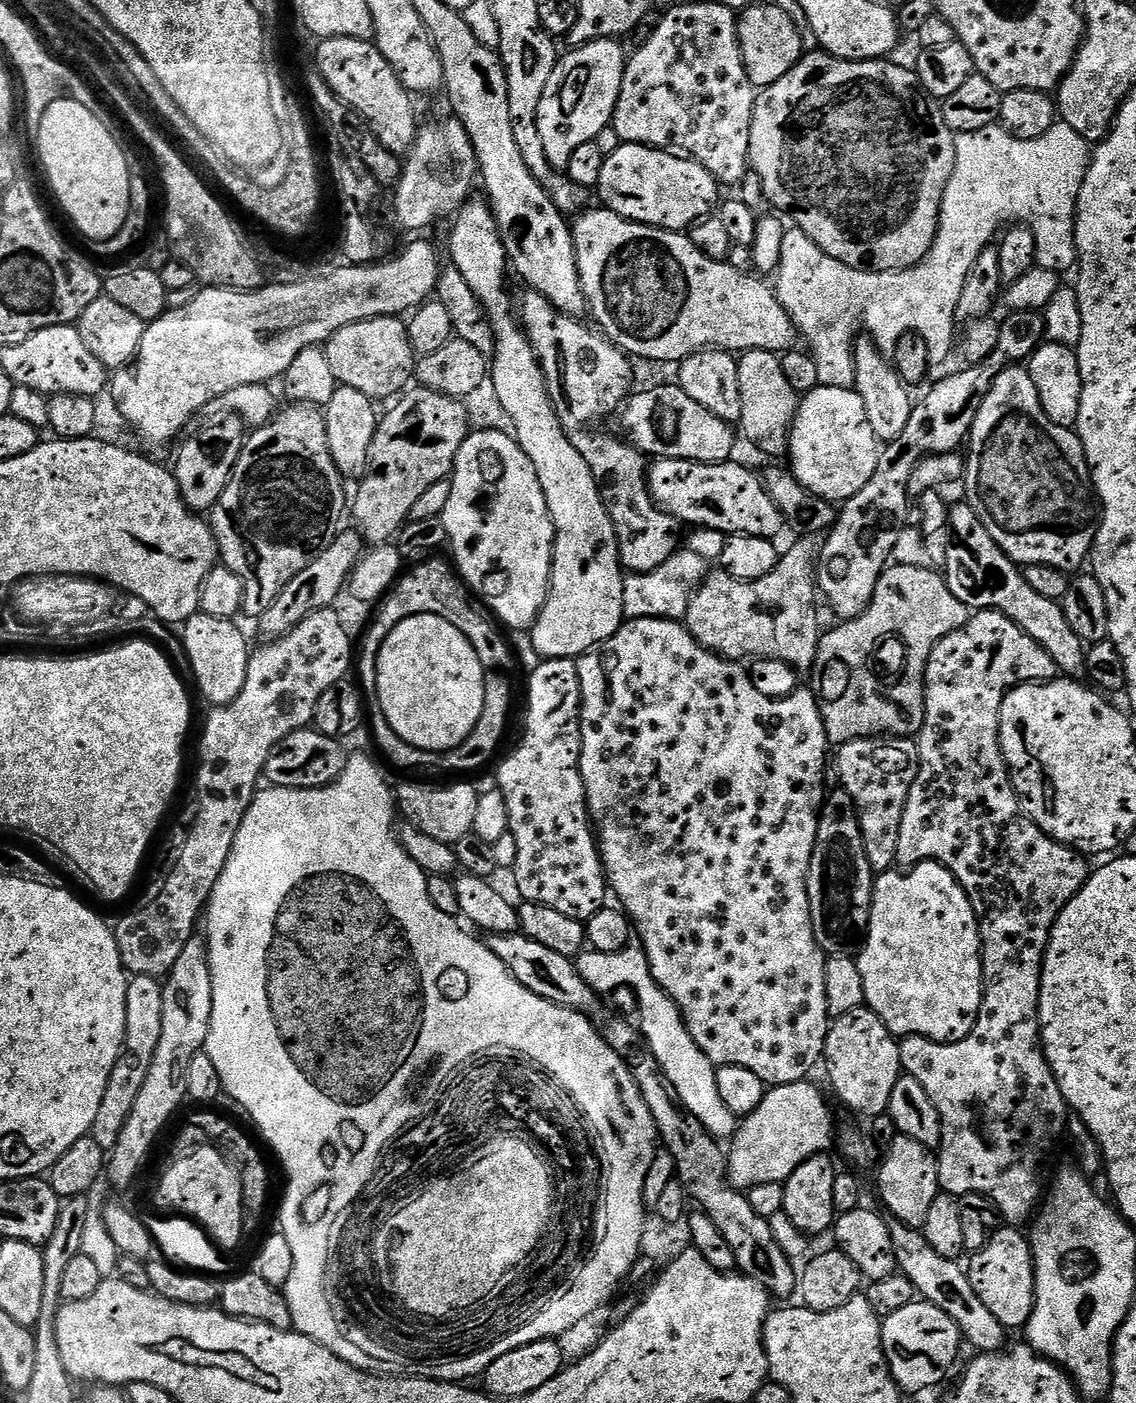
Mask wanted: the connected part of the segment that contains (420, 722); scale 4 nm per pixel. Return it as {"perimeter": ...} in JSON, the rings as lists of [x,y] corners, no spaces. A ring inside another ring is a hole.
{"perimeter":[[[418,614],[398,622],[376,655],[376,689],[382,714],[386,714],[386,722],[390,722],[398,738],[423,752],[448,752],[466,742],[474,726],[478,726],[478,718],[482,718],[485,675],[483,662],[462,630],[434,614]]]}

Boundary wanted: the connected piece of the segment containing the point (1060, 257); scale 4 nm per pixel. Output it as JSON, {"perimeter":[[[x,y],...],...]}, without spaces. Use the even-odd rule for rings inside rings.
{"perimeter":[[[1057,122],[1054,126],[1050,126],[1050,130],[1046,130],[1046,134],[1042,134],[1042,138],[1034,138],[1033,140],[1019,140],[1008,133],[1005,128],[993,126],[991,128],[983,128],[982,130],[974,130],[973,132],[958,132],[956,137],[956,161],[954,162],[954,174],[950,174],[950,182],[946,186],[946,194],[942,198],[942,206],[940,207],[940,225],[938,226],[938,234],[936,241],[932,247],[932,252],[918,266],[907,268],[906,270],[894,270],[893,272],[863,272],[857,268],[846,266],[842,262],[838,262],[834,258],[830,258],[830,254],[826,254],[815,244],[804,231],[795,226],[789,227],[782,238],[781,262],[778,269],[774,273],[774,291],[776,296],[782,302],[782,306],[786,310],[786,314],[790,314],[790,318],[796,326],[797,333],[806,343],[807,351],[812,353],[813,358],[818,362],[818,378],[821,385],[826,388],[852,388],[854,384],[854,341],[857,339],[856,331],[860,328],[860,320],[864,323],[867,335],[876,343],[877,348],[885,354],[895,353],[900,345],[900,340],[908,332],[917,332],[926,342],[928,347],[928,359],[933,365],[944,364],[948,360],[948,355],[952,352],[952,339],[957,339],[958,321],[956,311],[958,310],[958,298],[962,298],[962,286],[966,286],[966,278],[970,274],[970,266],[974,266],[974,262],[978,258],[978,254],[982,254],[982,250],[989,247],[997,239],[998,233],[1005,226],[1013,224],[1025,224],[1031,228],[1034,234],[1034,242],[1036,243],[1036,263],[1039,267],[1046,270],[1054,270],[1055,272],[1067,273],[1067,268],[1075,269],[1078,261],[1076,258],[1076,207],[1078,206],[1078,194],[1082,190],[1082,182],[1088,173],[1088,164],[1092,160],[1093,149],[1090,142],[1086,138],[1082,138],[1082,134],[1078,134],[1078,130],[1070,130],[1070,126],[1063,122]]]}

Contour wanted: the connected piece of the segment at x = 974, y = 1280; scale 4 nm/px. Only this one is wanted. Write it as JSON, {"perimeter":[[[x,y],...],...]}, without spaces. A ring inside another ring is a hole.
{"perimeter":[[[1001,1226],[993,1232],[992,1237],[988,1239],[987,1246],[971,1257],[972,1261],[966,1264],[966,1271],[970,1278],[970,1286],[974,1286],[974,1294],[982,1298],[982,1303],[998,1322],[1002,1322],[1005,1330],[1012,1328],[1023,1329],[1027,1325],[1030,1314],[1034,1310],[1036,1301],[1036,1267],[1032,1261],[1032,1246],[1027,1235],[1024,1236],[1019,1227]]]}

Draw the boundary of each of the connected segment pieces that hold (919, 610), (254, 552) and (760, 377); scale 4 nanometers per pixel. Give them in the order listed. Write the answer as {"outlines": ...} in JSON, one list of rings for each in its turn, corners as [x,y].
{"outlines":[[[[893,563],[891,566],[885,568],[884,572],[878,578],[878,586],[872,595],[872,601],[868,603],[867,610],[862,615],[857,616],[855,620],[845,620],[837,623],[837,628],[832,628],[829,632],[827,629],[821,635],[818,654],[810,669],[810,675],[812,675],[810,688],[816,694],[816,705],[819,706],[820,713],[822,714],[822,722],[828,735],[829,745],[839,746],[846,742],[867,740],[869,738],[915,737],[924,725],[924,671],[928,665],[930,650],[934,650],[936,643],[942,638],[946,638],[946,634],[950,634],[959,628],[964,628],[969,615],[970,610],[965,604],[958,602],[958,598],[954,598],[947,579],[939,571],[932,568],[919,568],[918,566],[902,566],[898,563]]],[[[292,404],[283,412],[284,409],[245,439],[230,482],[226,490],[222,490],[222,498],[218,498],[216,505],[210,509],[212,533],[223,567],[234,570],[234,574],[242,578],[242,612],[245,617],[259,618],[263,612],[270,610],[274,598],[282,594],[290,578],[302,574],[302,570],[306,570],[306,566],[310,566],[310,562],[314,562],[314,558],[332,544],[342,530],[340,519],[344,512],[346,516],[346,481],[338,466],[334,466],[334,458],[330,454],[323,411],[311,404]]],[[[766,350],[743,353],[738,360],[738,386],[742,394],[742,414],[738,421],[742,436],[744,431],[745,438],[758,451],[768,456],[783,457],[788,451],[788,436],[801,397],[782,371],[780,356]]]]}

